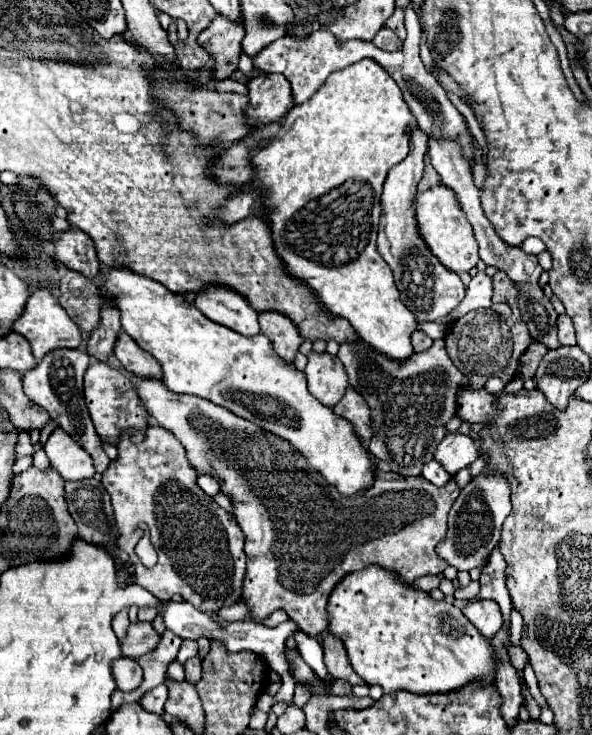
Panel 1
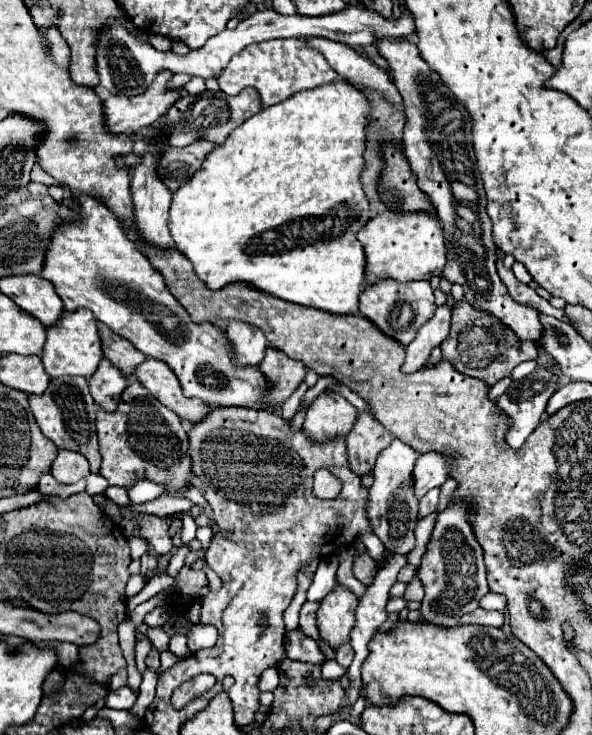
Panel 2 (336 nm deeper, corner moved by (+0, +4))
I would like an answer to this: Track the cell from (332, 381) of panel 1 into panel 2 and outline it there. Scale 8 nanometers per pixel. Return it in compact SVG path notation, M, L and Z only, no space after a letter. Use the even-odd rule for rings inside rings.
M322 392L308 408L304 430L318 442L334 436L346 436L354 426L358 410L338 392Z

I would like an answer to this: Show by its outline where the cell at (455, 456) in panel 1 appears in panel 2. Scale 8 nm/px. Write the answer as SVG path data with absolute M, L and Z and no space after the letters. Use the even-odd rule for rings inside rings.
M442 452L420 454L414 466L416 496L422 498L428 490L442 486L450 476L452 470L450 464L454 464L454 458L450 458L450 454L442 454Z

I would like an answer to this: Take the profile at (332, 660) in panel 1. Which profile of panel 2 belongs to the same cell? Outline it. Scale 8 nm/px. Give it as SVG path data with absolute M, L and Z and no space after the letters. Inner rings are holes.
M336 586L326 596L326 600L322 600L320 610L316 612L318 616L316 624L318 624L320 640L328 644L332 650L350 642L350 630L354 628L356 622L354 618L356 606L358 606L358 598L342 586Z

